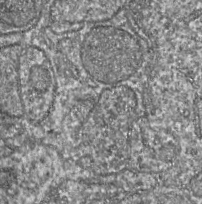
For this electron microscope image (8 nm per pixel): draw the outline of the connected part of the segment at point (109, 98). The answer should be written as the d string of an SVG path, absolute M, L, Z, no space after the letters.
M115 86L112 88L108 88L102 91L100 94L97 102L95 103L95 106L87 119L82 123L77 137L76 141L74 143L74 146L71 151L71 159L75 162L79 162L79 160L82 157L89 156L92 160L92 167L91 169L97 174L97 175L109 175L109 174L118 174L121 171L125 170L128 168L128 158L129 158L129 133L130 133L130 128L133 123L133 121L137 118L136 116L136 97L132 89L126 86Z

